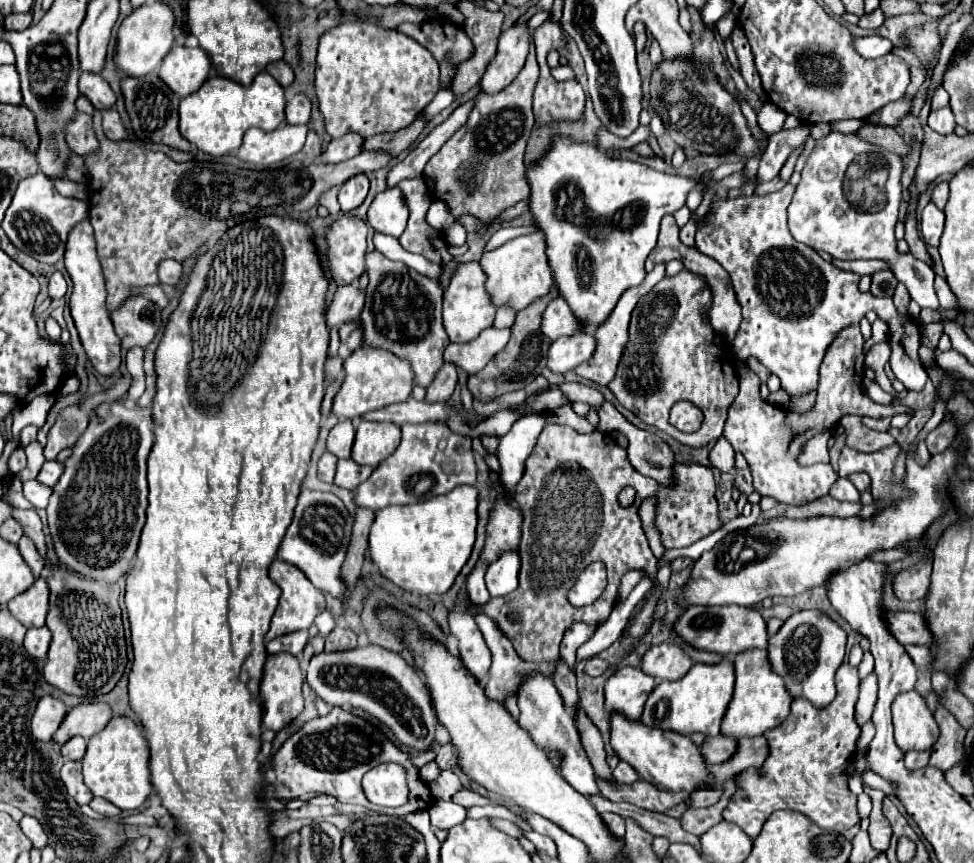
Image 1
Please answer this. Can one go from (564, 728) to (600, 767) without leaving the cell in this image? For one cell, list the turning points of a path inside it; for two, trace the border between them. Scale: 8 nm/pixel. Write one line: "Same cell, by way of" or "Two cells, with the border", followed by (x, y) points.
Two cells, with the border (574, 717), (584, 750), (586, 750), (596, 776)

